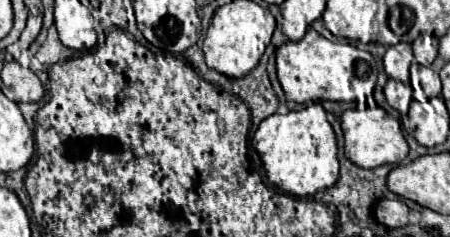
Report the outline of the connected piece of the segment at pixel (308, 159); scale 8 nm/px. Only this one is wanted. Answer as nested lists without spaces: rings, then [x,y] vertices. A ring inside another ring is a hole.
[[[313,102],[303,110],[267,116],[259,124],[251,146],[257,150],[269,182],[287,194],[309,196],[331,188],[339,178],[337,136],[327,120],[327,112],[319,102]]]

